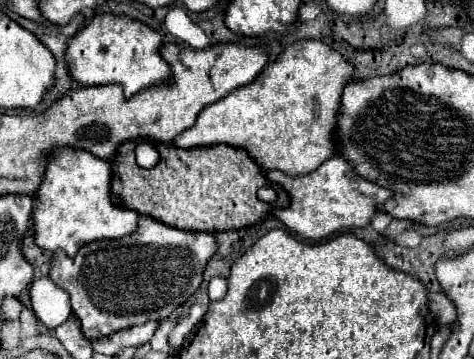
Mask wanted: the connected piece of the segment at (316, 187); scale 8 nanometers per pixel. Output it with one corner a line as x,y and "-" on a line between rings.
340,155
326,159
316,171
308,175
288,177
280,171
268,171
264,175
268,181
284,187
284,191
290,197
288,207
274,209
272,215
296,235
314,241
332,237
340,229
368,225
372,217
378,213
376,205
384,203
390,197
390,191
386,191
384,187
378,187
376,183
370,183
360,175
354,175
354,169

